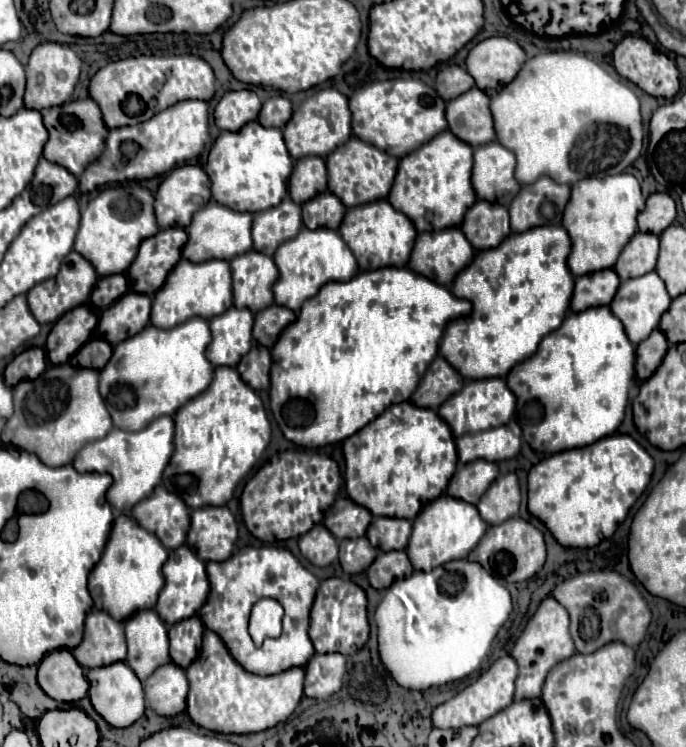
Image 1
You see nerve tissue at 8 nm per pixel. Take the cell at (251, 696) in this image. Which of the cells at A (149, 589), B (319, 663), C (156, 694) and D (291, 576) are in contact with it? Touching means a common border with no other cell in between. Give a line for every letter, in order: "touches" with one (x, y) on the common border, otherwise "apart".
A: apart
B: touches (303, 683)
C: touches (187, 689)
D: touches (241, 664)

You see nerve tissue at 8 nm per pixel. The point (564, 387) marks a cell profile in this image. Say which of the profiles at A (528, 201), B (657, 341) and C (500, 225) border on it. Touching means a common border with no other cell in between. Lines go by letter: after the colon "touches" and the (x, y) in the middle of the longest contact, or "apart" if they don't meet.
A: apart
B: touches (635, 365)
C: apart

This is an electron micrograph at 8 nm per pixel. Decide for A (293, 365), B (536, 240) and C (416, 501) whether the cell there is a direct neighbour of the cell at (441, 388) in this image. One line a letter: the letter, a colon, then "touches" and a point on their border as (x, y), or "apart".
A: touches (423, 376)
B: touches (452, 366)
C: touches (421, 406)

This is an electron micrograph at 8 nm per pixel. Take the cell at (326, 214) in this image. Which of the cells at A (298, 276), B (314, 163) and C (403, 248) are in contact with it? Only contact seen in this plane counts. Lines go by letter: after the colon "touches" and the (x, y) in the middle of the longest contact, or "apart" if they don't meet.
A: touches (319, 227)
B: touches (313, 196)
C: touches (342, 218)

